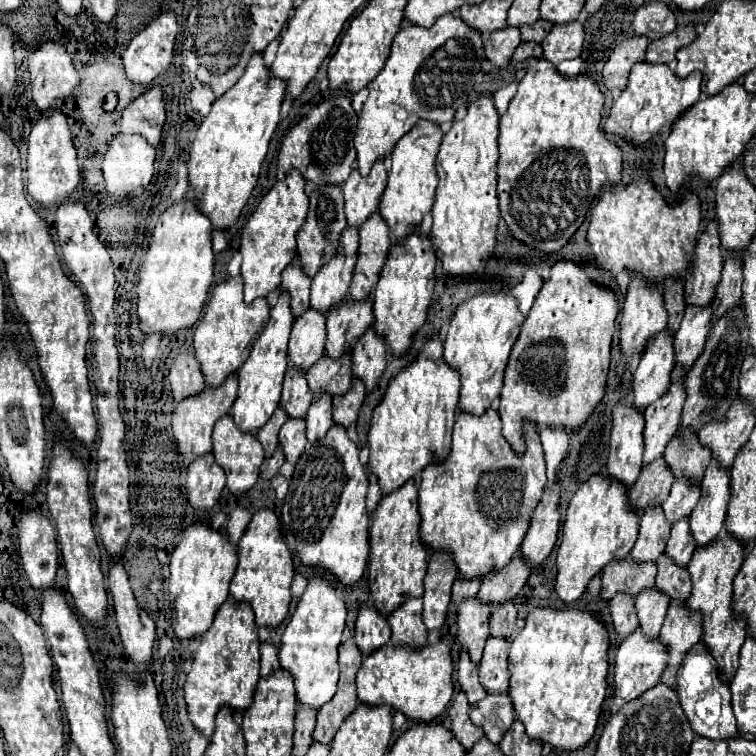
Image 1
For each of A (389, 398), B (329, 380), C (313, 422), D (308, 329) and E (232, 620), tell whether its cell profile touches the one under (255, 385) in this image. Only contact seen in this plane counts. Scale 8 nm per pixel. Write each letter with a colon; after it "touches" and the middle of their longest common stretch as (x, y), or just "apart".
A: apart
B: apart
C: apart
D: touches (288, 341)
E: apart

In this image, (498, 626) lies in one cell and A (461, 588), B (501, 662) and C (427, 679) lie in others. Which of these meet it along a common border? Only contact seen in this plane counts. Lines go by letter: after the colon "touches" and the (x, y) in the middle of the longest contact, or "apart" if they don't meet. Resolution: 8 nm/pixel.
A: apart
B: touches (501, 636)
C: apart

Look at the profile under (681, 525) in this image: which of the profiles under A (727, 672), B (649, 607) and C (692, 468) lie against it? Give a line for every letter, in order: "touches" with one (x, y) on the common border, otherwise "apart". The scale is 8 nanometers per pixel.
A: touches (691, 557)
B: apart
C: apart

